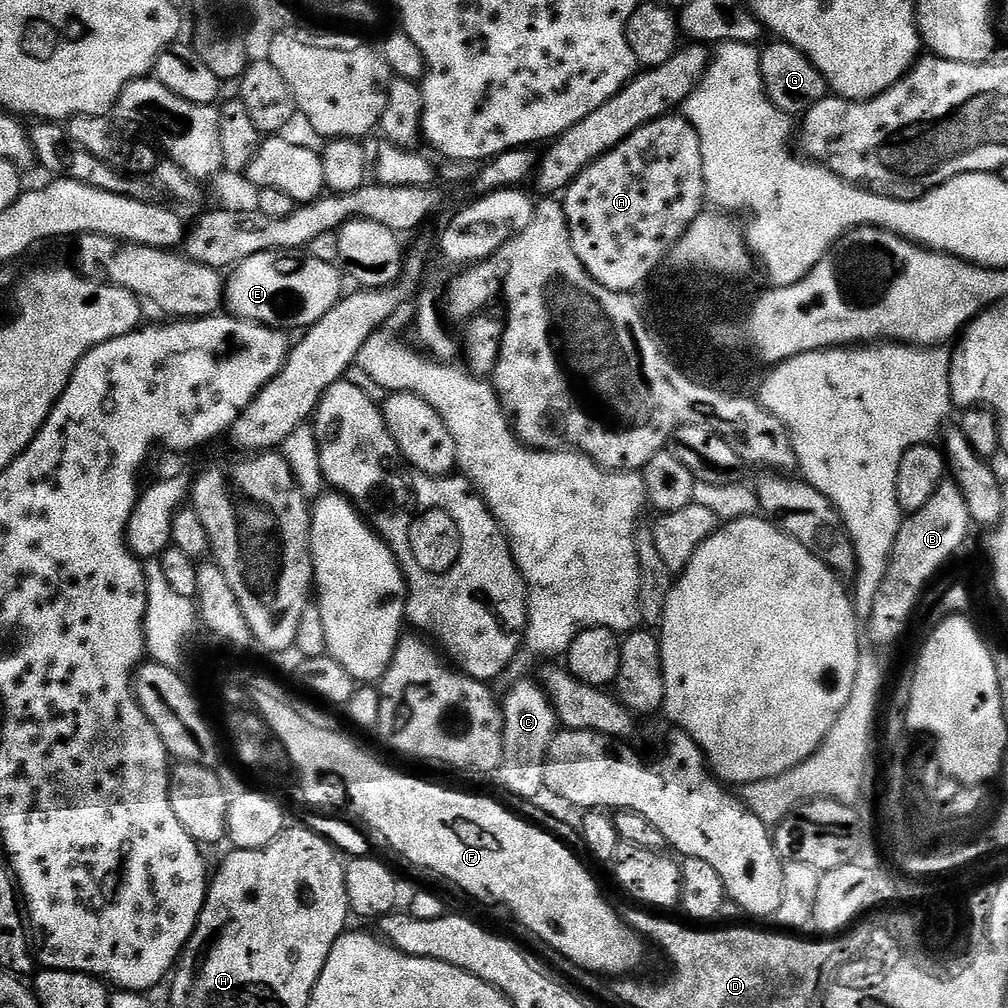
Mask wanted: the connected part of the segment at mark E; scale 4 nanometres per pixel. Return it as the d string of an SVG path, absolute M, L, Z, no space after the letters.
M263 252L254 254L254 258L246 258L231 269L226 280L226 308L231 315L239 316L241 320L253 320L255 324L265 324L267 328L303 330L334 310L341 296L345 295L344 284L345 277L336 264L318 262L318 258L296 252Z

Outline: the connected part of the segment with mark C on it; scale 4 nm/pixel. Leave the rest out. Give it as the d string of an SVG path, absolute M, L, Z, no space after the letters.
M520 679L505 693L506 696L502 698L504 754L503 762L497 768L496 778L516 797L532 802L545 788L545 759L558 731L558 717L548 695L535 679Z

